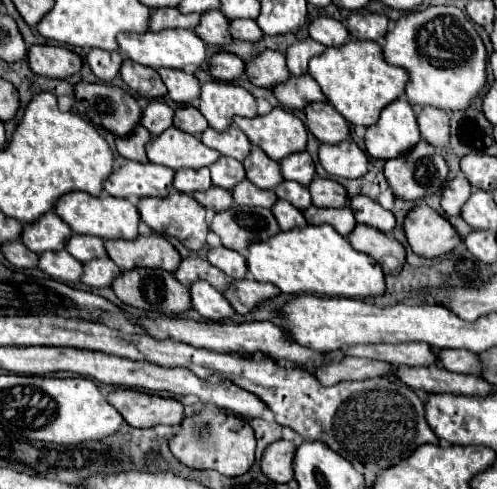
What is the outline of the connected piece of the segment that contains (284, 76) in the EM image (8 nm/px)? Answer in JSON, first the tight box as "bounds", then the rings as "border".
{"bounds":[245,49,289,89],"border":[[[269,49],[263,51],[261,55],[257,55],[255,59],[251,59],[245,67],[245,73],[253,85],[265,87],[265,89],[273,89],[275,85],[289,79],[289,69],[287,69],[285,57],[277,51],[269,51]]]}

